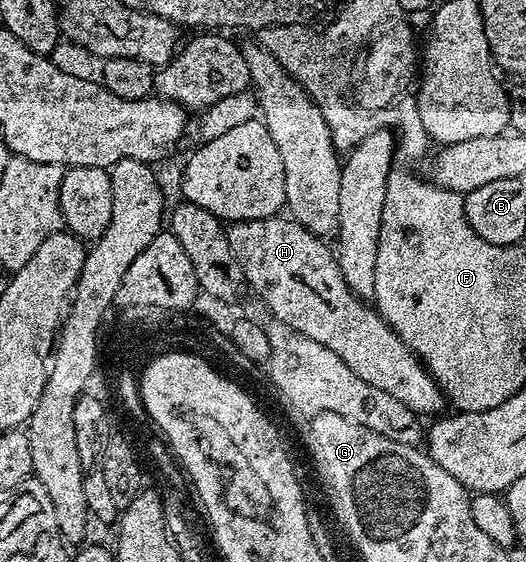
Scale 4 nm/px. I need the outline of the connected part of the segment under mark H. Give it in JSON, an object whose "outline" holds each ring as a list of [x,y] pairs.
{"outline":[[[282,218],[243,219],[226,227],[248,287],[266,302],[275,320],[332,349],[361,380],[396,397],[419,417],[437,416],[448,400],[422,360],[369,302],[354,295],[341,276],[331,244],[294,219]]]}

